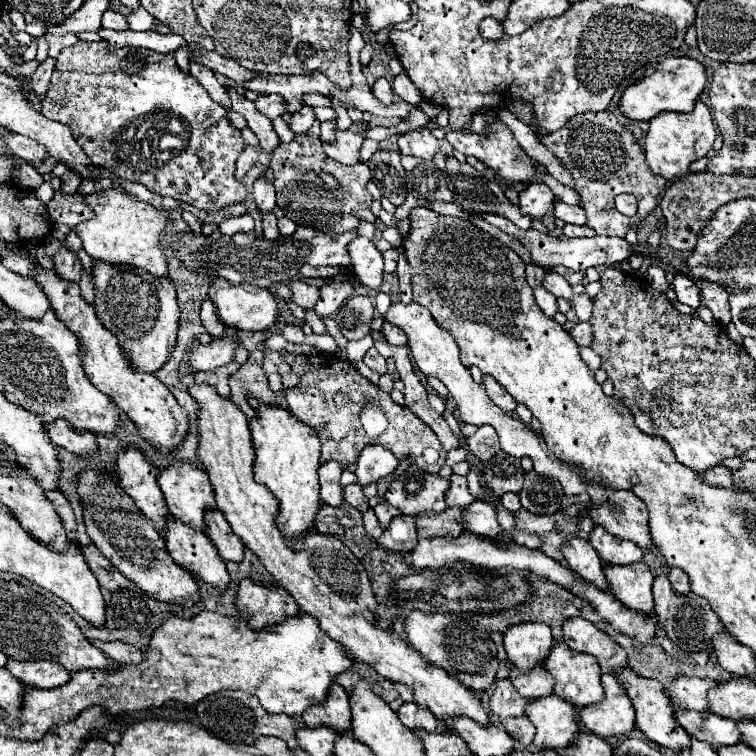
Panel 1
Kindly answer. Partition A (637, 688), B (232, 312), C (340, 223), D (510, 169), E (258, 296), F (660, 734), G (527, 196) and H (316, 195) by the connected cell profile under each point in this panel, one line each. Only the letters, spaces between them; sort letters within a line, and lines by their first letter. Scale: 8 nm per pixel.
A F
B E
C H
D
G

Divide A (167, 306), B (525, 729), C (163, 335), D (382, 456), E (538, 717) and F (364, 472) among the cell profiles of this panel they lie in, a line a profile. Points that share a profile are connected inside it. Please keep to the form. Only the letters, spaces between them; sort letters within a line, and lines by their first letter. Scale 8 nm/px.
A C
B
D F
E

